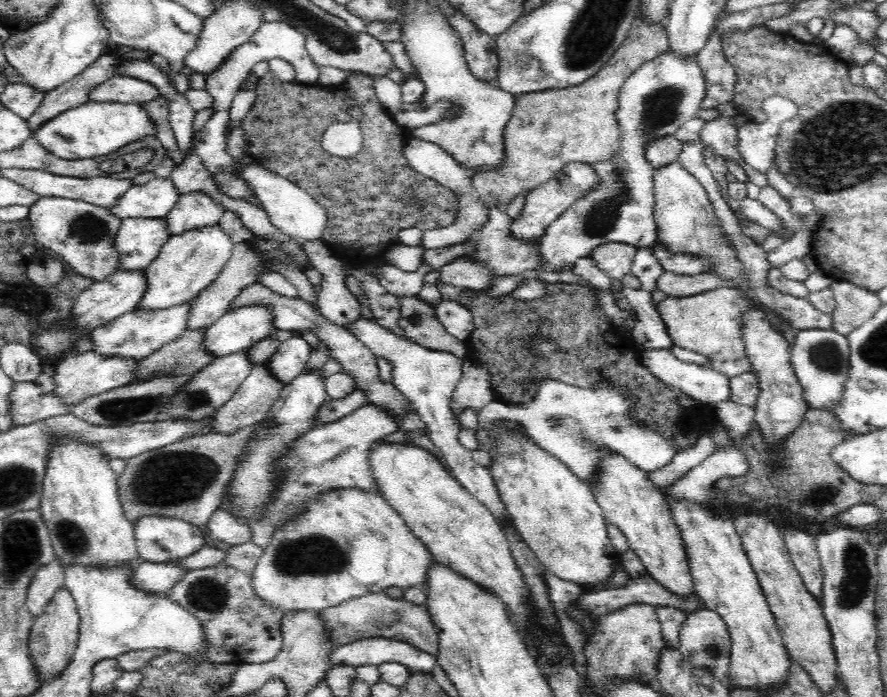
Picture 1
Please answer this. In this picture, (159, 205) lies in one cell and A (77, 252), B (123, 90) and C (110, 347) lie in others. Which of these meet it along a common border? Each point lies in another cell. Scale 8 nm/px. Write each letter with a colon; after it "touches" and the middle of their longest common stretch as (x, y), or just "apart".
A: touches (113, 216)
B: apart
C: apart

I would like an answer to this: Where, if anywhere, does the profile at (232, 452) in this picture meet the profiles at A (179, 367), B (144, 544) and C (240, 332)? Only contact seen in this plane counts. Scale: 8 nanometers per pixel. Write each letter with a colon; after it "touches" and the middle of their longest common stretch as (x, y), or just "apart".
A: apart
B: touches (169, 516)
C: apart

